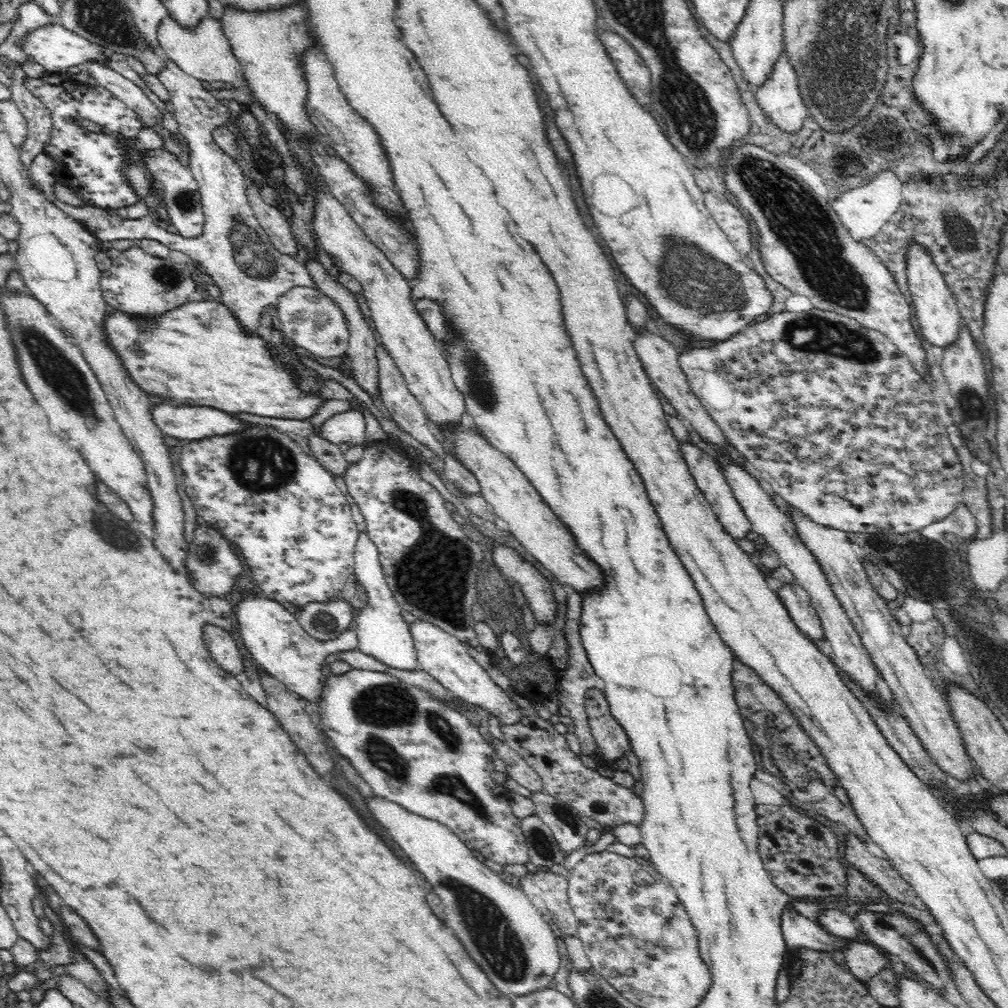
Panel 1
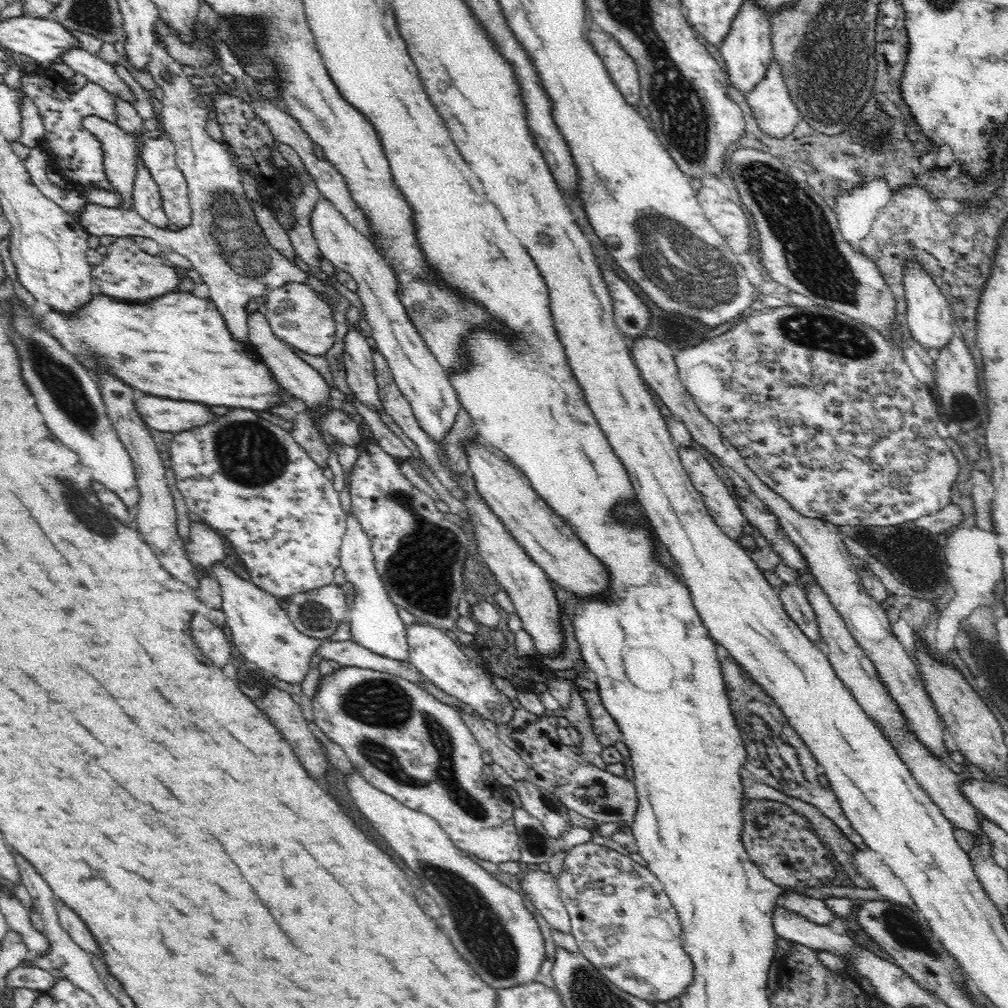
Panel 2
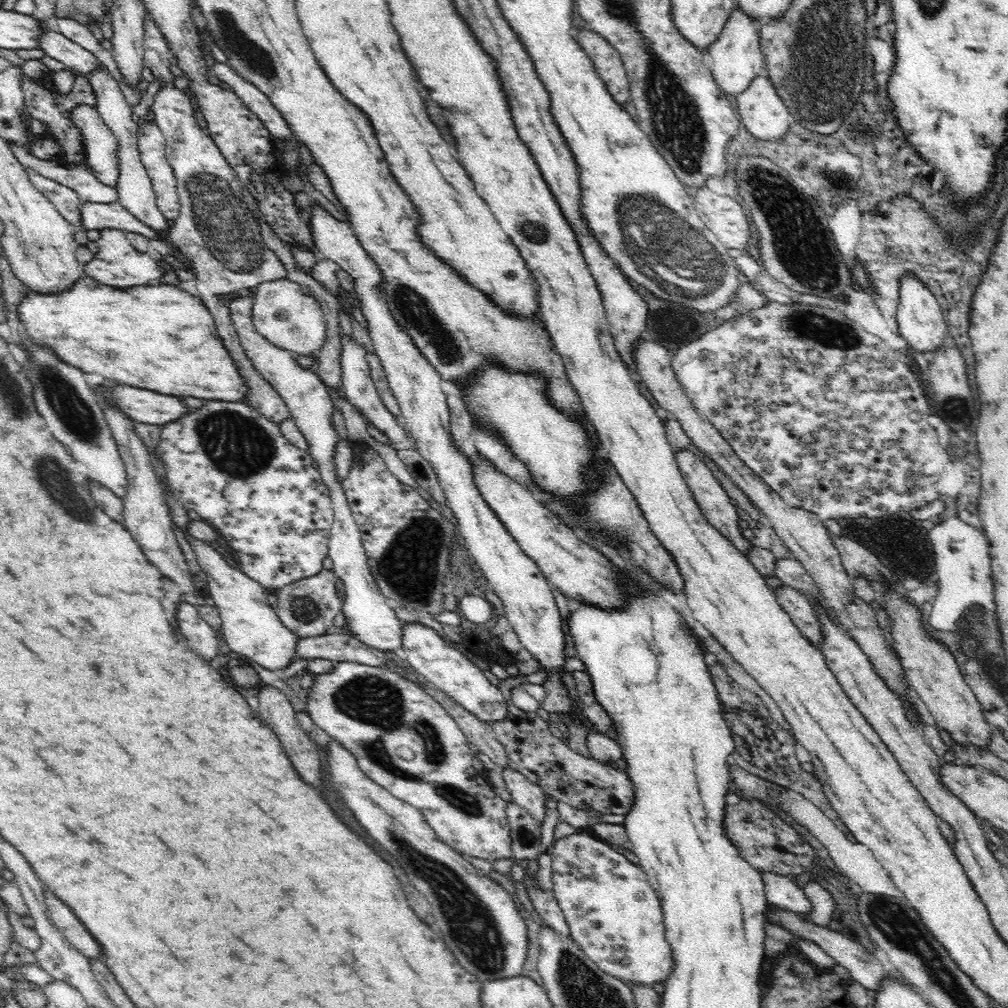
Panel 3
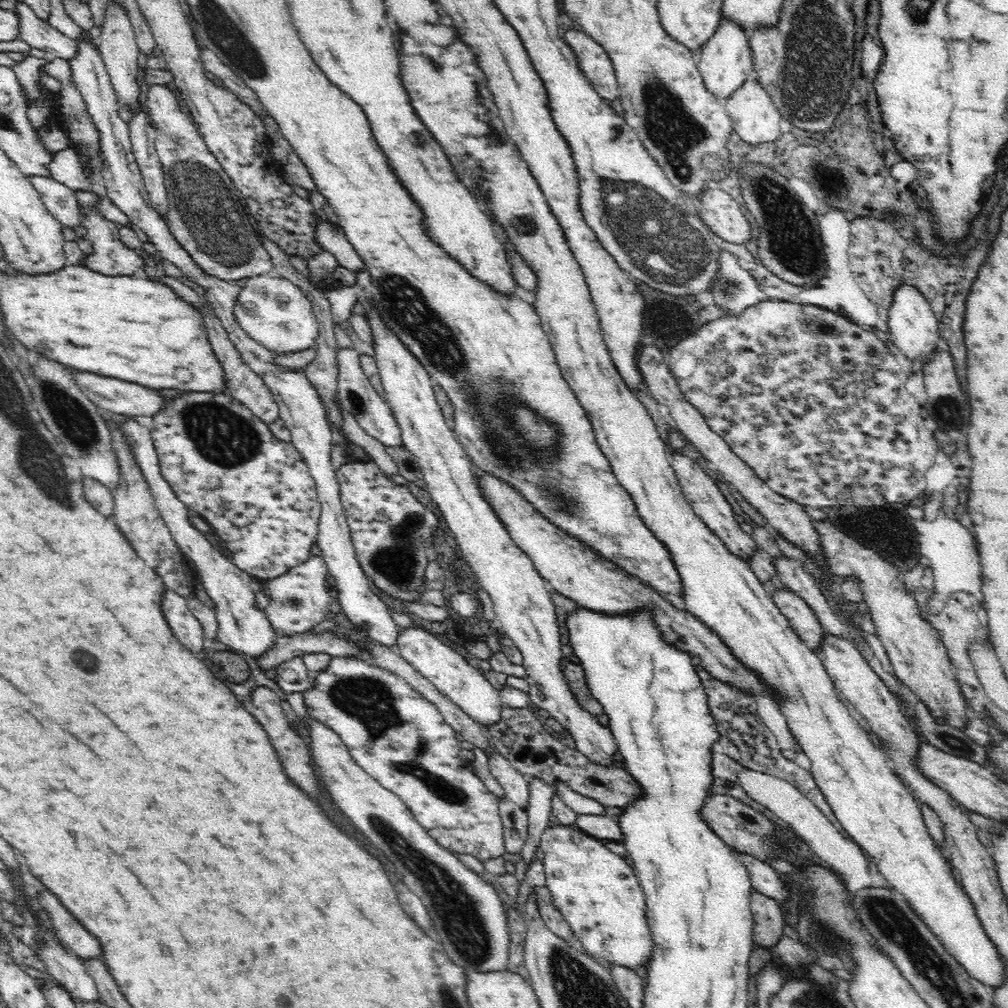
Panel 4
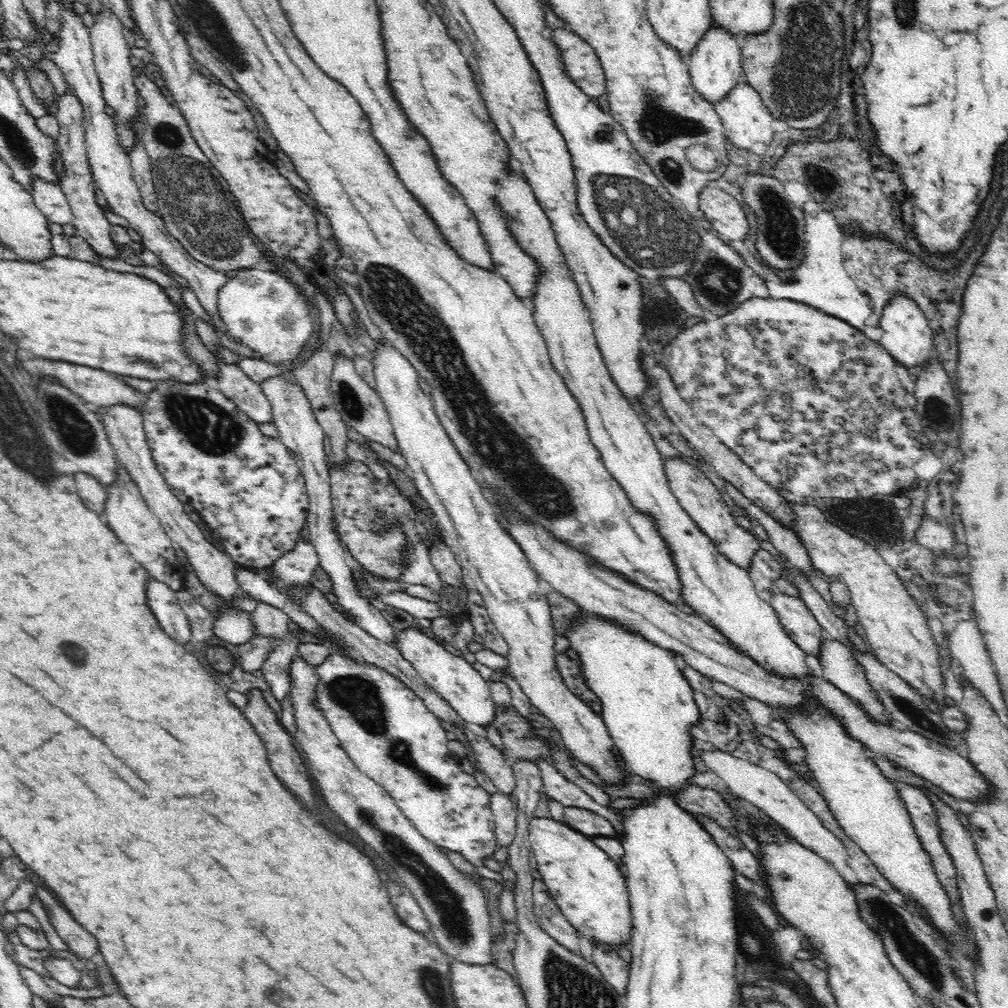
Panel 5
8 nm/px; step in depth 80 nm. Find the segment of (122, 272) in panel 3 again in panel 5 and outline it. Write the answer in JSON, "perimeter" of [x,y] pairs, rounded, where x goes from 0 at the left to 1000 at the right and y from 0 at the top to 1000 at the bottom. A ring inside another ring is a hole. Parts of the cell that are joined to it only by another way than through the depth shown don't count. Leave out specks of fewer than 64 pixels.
{"perimeter":[[[73,91],[62,96],[56,101],[56,104],[57,110],[53,112],[53,115],[58,119],[61,127],[57,147],[59,153],[63,155],[63,162],[64,163],[64,169],[66,169],[66,174],[58,180],[63,192],[67,195],[73,213],[72,222],[75,225],[76,233],[86,238],[97,255],[121,258],[122,251],[119,243],[113,240],[110,233],[111,222],[105,217],[104,208],[95,199],[94,188],[96,187],[88,162],[86,146],[84,145],[82,105]]]}

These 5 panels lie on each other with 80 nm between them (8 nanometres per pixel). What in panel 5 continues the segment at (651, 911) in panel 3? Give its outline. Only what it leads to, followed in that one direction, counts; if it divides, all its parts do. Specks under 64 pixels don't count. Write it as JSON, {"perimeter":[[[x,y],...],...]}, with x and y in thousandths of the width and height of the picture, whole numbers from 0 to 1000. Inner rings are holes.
{"perimeter":[[[550,813],[528,813],[523,831],[544,886],[574,930],[584,933],[588,938],[597,938],[603,943],[625,937],[629,914],[625,886],[620,867],[615,865],[615,856],[602,849],[585,830]]]}

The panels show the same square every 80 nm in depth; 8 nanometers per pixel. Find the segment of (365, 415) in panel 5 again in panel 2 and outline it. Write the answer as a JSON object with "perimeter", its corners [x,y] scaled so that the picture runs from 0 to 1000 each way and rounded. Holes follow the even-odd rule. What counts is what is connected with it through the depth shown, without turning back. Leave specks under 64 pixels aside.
{"perimeter":[[[347,322],[341,335],[341,361],[345,384],[353,392],[353,396],[368,406],[380,404],[376,395],[375,381],[372,375],[372,360],[369,345],[360,333],[357,324]]]}

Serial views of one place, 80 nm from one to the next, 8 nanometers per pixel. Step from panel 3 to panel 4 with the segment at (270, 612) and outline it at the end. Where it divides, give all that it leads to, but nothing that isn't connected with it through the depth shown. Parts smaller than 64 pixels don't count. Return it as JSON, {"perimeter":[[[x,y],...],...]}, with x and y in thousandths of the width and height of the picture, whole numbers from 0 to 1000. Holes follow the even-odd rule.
{"perimeter":[[[128,414],[120,420],[120,428],[126,433],[128,440],[133,445],[133,451],[137,455],[136,459],[145,473],[164,521],[169,525],[180,548],[183,548],[192,558],[193,570],[196,571],[204,588],[213,599],[212,604],[217,619],[214,634],[241,651],[246,650],[253,654],[263,652],[270,644],[273,644],[275,635],[281,632],[281,629],[275,627],[270,621],[263,605],[256,602],[252,586],[252,573],[238,565],[228,554],[222,553],[204,535],[202,529],[188,520],[187,503],[175,492],[167,477],[161,472],[159,455],[156,454],[149,427],[137,420],[135,414]]]}

